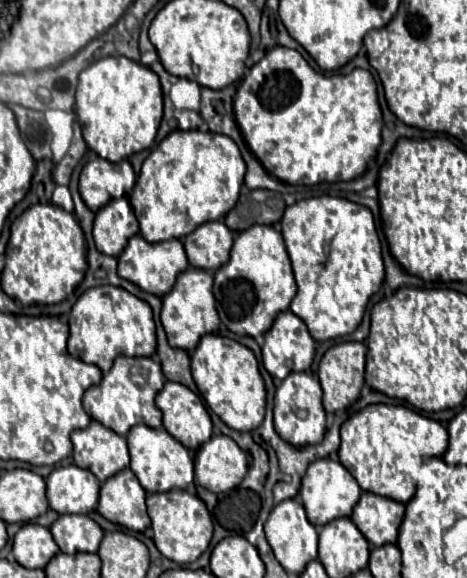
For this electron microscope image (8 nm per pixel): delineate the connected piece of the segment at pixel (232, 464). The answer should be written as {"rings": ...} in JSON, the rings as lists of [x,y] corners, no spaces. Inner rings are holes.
{"rings":[[[226,435],[212,437],[208,443],[200,445],[194,455],[196,481],[212,493],[234,489],[240,485],[246,471],[246,453]]]}

